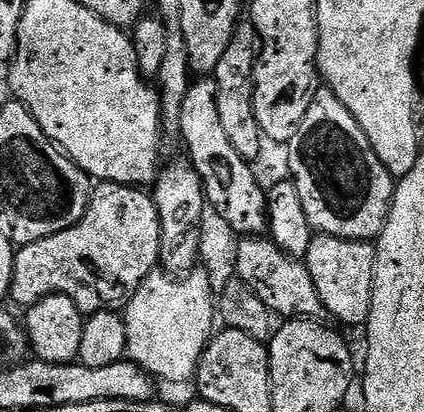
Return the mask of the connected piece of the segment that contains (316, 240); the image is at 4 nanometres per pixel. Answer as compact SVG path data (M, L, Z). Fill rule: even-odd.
M314 233L311 248L307 248L303 261L307 272L311 272L311 280L315 280L315 292L319 292L325 314L338 318L342 327L364 327L371 312L376 245L372 241L352 242L349 238Z

